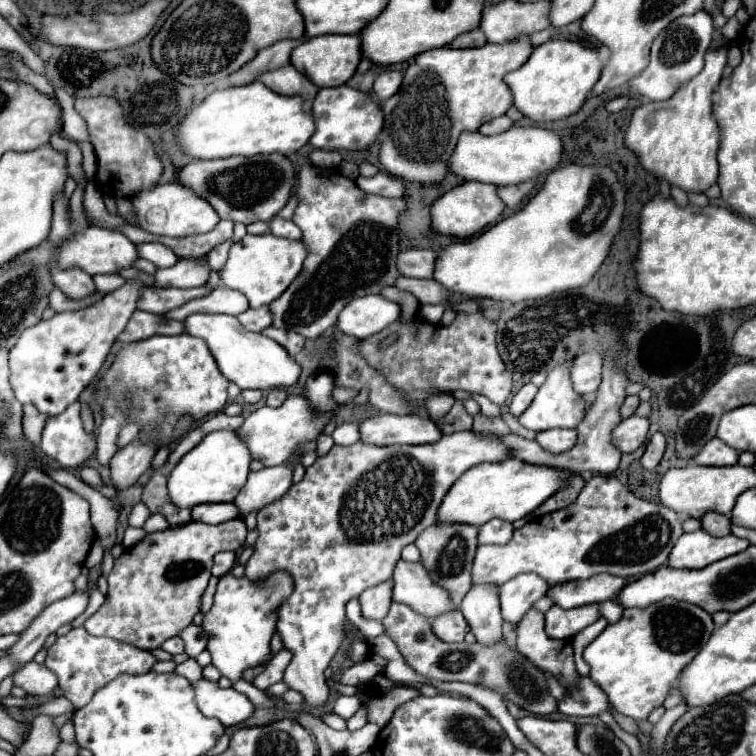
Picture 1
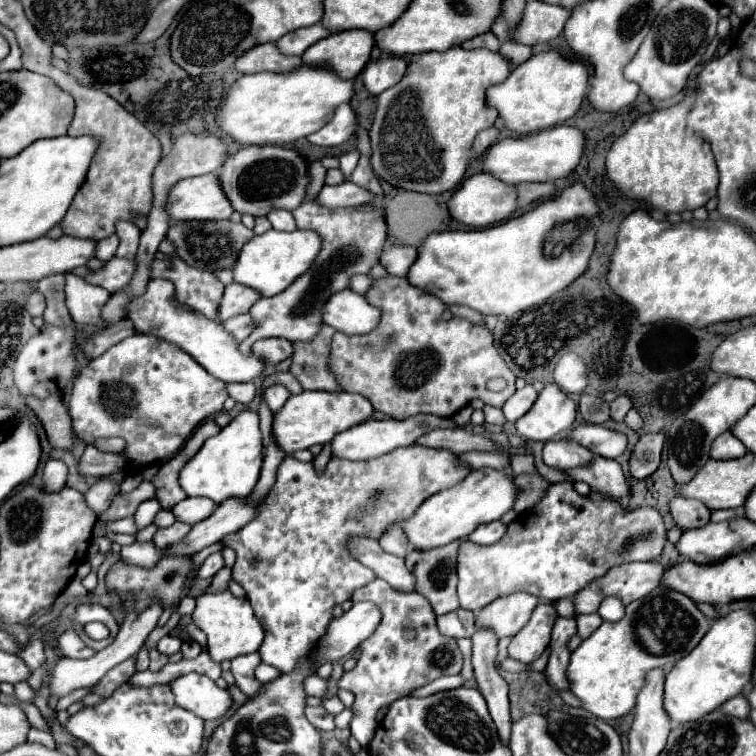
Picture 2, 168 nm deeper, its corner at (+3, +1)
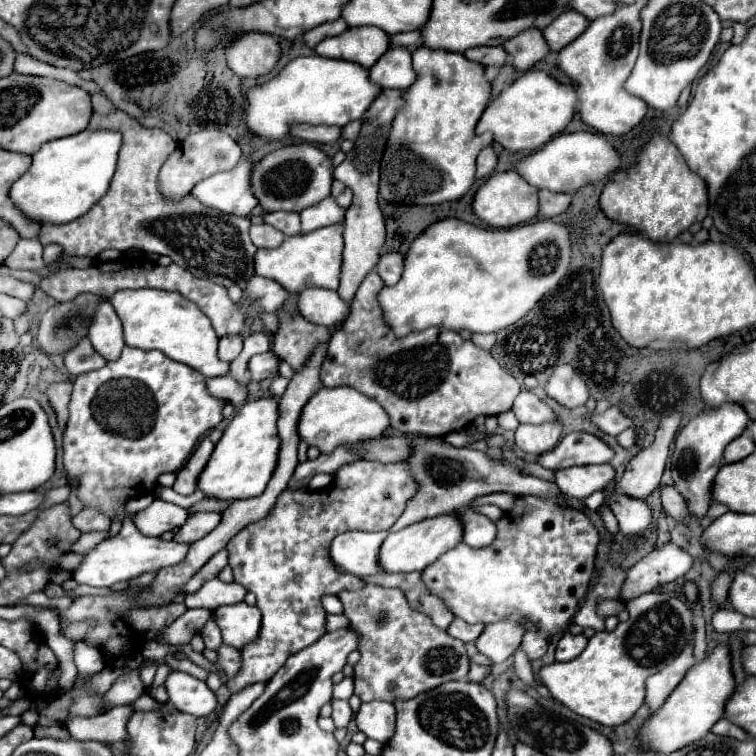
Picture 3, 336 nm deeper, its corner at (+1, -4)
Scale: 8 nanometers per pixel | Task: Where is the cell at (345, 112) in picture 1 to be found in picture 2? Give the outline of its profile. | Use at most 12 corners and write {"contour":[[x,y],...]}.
{"contour":[[339,105],[335,117],[307,139],[335,147],[355,135],[357,117],[351,105]]}

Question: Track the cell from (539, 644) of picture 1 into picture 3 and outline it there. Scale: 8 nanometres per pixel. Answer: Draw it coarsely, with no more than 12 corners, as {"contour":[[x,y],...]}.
{"contour":[[527,630],[521,650],[529,660],[547,652],[547,638],[539,630]]}

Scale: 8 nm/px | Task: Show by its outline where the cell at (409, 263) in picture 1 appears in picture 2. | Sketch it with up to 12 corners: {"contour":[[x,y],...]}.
{"contour":[[387,245],[381,265],[389,275],[405,277],[417,249]]}

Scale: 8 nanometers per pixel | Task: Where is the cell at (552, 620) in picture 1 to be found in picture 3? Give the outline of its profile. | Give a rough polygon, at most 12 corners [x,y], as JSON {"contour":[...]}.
{"contour":[[565,632],[557,644],[555,660],[579,656],[587,646],[583,634]]}

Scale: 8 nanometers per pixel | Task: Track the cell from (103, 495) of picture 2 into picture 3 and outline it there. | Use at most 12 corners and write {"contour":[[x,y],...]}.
{"contour":[[83,508],[73,524],[81,532],[109,530],[109,516]]}

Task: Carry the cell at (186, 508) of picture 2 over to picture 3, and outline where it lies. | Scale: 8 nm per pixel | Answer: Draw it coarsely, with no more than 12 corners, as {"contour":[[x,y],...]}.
{"contour":[[157,498],[133,522],[145,536],[183,526],[189,510]]}

